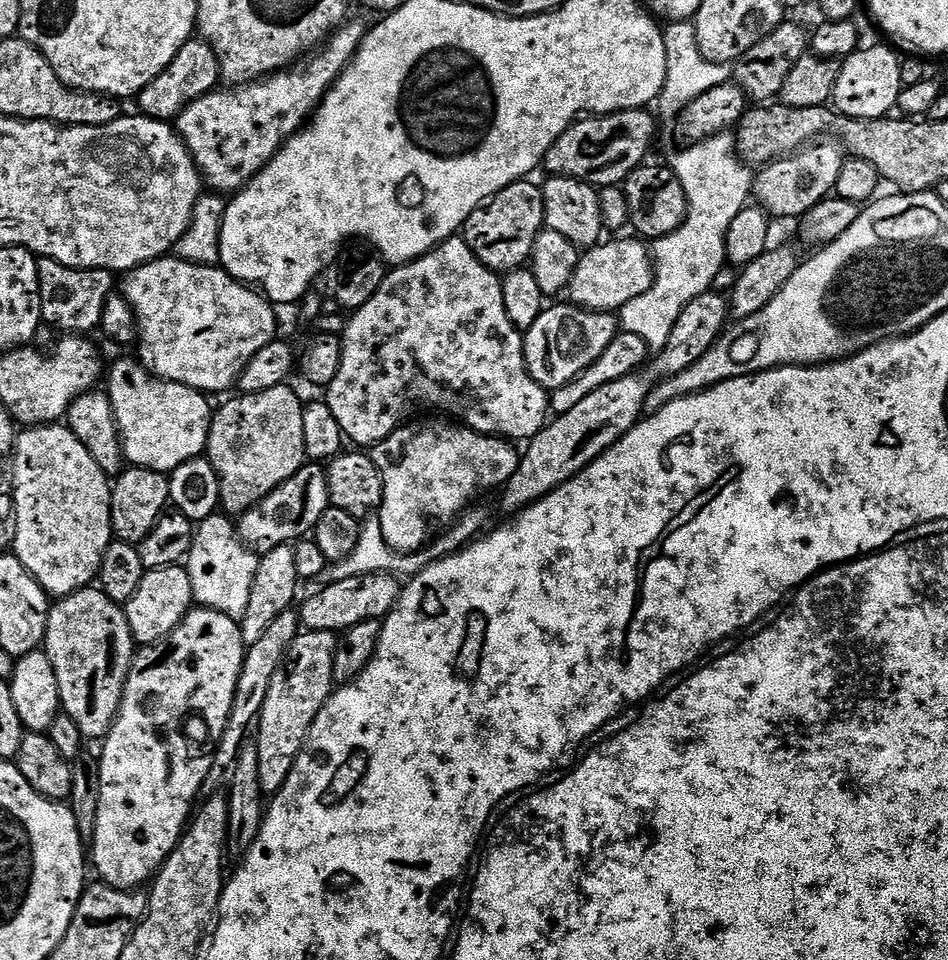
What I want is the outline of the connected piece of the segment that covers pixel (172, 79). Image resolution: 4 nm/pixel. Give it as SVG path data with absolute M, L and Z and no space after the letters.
M193 38L184 43L182 50L178 50L174 62L170 62L170 66L166 66L166 70L162 70L154 82L139 92L139 111L151 120L175 121L185 106L213 91L221 80L220 57L217 56L215 47L203 38Z

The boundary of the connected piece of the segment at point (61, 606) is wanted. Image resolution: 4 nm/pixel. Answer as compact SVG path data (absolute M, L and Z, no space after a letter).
M96 586L81 588L79 592L71 592L69 596L57 599L48 609L48 625L42 648L48 653L58 678L63 715L74 718L78 730L89 741L103 741L120 713L124 684L132 669L134 641L123 607L115 604Z

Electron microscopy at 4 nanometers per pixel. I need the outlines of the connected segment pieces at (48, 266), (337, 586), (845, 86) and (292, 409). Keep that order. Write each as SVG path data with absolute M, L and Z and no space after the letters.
M51 258L38 263L43 323L61 328L64 334L92 334L101 327L108 299L114 294L113 273L104 268L71 268Z
M373 574L371 576L351 576L342 578L333 584L325 583L321 592L316 592L301 608L298 608L301 625L310 632L334 632L343 634L347 628L354 626L358 622L367 620L380 620L388 615L396 606L402 591L401 581L395 580L392 574Z
M861 47L841 63L834 97L835 111L839 115L841 112L844 116L853 116L851 119L856 122L887 117L891 113L888 111L899 105L900 94L905 84L900 60L890 49Z
M279 384L271 390L262 390L262 394L236 394L233 400L225 402L215 409L208 435L206 458L218 474L220 483L220 502L223 511L228 514L243 514L249 508L259 504L275 488L282 486L306 463L304 439L302 438L302 414L305 401L288 384Z

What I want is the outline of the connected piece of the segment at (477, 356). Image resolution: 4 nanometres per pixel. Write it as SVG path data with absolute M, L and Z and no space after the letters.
M462 238L445 240L444 243L433 248L425 256L419 256L411 264L401 264L393 267L388 276L378 286L378 294L366 302L366 306L355 309L351 313L350 319L344 325L342 337L342 362L338 366L338 374L334 382L326 389L326 402L338 418L338 426L353 445L375 446L388 437L391 432L396 431L409 419L411 412L416 412L419 408L437 408L440 412L449 412L449 417L463 422L467 427L475 432L485 432L487 436L498 436L509 442L527 442L543 430L546 421L550 416L550 392L543 388L539 382L528 373L528 363L524 360L524 338L521 329L515 328L506 314L506 302L502 298L504 289L501 277L487 268L478 257L474 250Z

